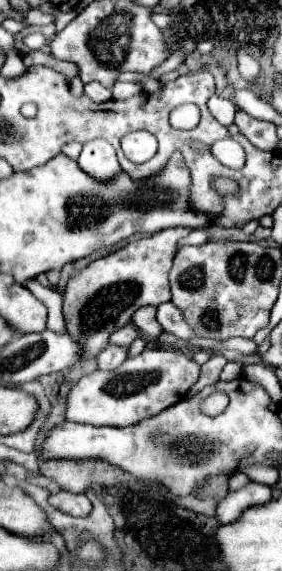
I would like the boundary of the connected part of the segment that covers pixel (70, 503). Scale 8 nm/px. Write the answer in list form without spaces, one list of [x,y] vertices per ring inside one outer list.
[[[55,491],[49,495],[49,503],[59,509],[61,513],[73,515],[73,517],[87,517],[93,509],[91,501],[85,493],[69,493],[69,491]]]

